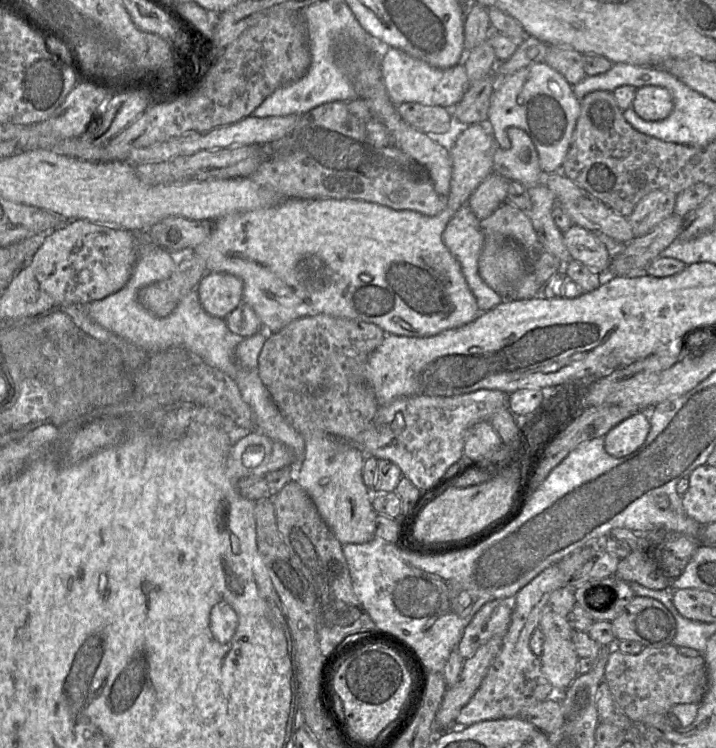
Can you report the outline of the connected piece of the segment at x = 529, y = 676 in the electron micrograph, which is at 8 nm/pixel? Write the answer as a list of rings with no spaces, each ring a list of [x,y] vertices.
[[[557,563],[544,569],[532,581],[524,586],[514,597],[513,612],[510,625],[504,635],[502,648],[489,667],[486,676],[481,682],[480,687],[461,709],[458,717],[454,722],[452,729],[458,726],[470,726],[474,723],[484,720],[495,720],[518,716],[522,709],[549,697],[557,697],[557,690],[551,685],[542,672],[541,660],[536,656],[529,647],[529,641],[532,633],[539,625],[542,610],[547,603],[550,595],[557,589],[564,586],[564,574],[559,569]]]

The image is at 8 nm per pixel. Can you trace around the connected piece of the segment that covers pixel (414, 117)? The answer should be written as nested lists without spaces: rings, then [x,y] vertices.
[[[405,102],[396,105],[396,108],[401,118],[420,132],[440,134],[450,129],[450,115],[447,107]]]

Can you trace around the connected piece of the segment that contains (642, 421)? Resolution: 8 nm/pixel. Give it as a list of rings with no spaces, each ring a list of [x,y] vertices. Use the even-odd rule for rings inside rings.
[[[638,411],[612,427],[604,438],[604,449],[612,457],[622,458],[638,450],[650,431],[650,421]]]

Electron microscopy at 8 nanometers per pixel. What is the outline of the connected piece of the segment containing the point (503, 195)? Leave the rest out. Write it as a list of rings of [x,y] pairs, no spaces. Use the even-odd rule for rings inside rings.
[[[496,173],[483,180],[467,202],[475,216],[482,220],[506,202],[509,184],[509,179]]]

